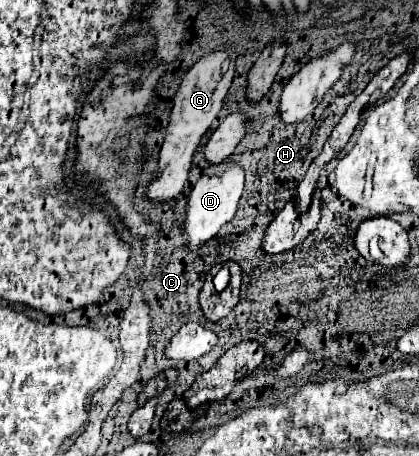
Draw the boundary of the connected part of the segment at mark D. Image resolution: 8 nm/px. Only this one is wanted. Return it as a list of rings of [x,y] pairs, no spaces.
[[[230,164],[230,168],[222,174],[222,176],[202,176],[190,190],[188,196],[188,208],[186,208],[186,216],[184,216],[184,236],[186,236],[186,248],[190,252],[198,252],[208,240],[212,240],[218,230],[230,222],[236,214],[236,206],[238,200],[242,196],[242,188],[244,188],[244,170],[240,170],[240,166]]]

